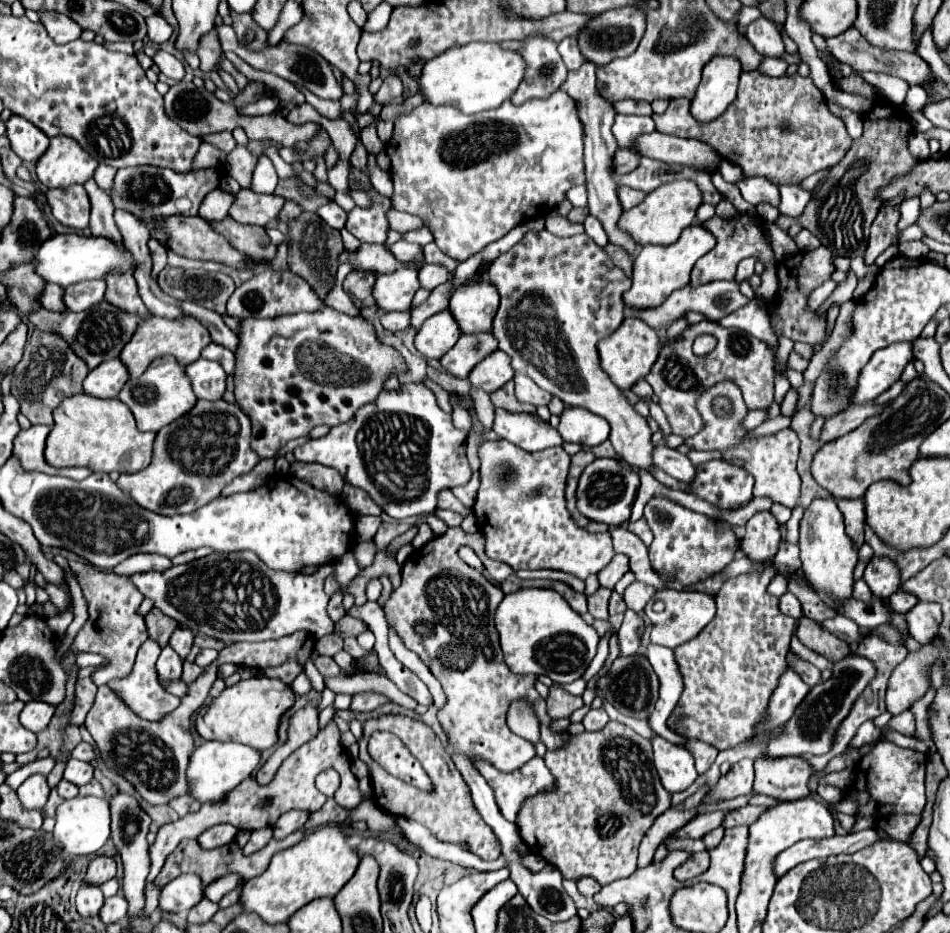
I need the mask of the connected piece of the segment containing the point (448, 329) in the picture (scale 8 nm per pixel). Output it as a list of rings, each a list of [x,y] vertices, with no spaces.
[[[442,310],[422,324],[416,334],[414,346],[426,358],[442,358],[458,338],[458,324],[452,320],[450,310]]]

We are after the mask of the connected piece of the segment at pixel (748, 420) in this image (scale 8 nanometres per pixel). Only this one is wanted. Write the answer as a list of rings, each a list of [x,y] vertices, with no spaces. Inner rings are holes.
[[[762,408],[762,410],[750,410],[744,418],[744,428],[748,430],[754,430],[756,426],[760,426],[762,422],[768,420],[768,408]]]

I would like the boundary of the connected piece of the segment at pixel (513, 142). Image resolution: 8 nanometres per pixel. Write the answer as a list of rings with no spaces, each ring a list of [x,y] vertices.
[[[562,90],[546,100],[530,100],[520,106],[508,100],[500,108],[478,116],[420,104],[396,118],[386,154],[392,160],[394,208],[420,216],[432,230],[436,246],[460,262],[480,252],[488,242],[506,236],[522,218],[548,214],[566,198],[572,186],[584,184],[584,126],[576,100]]]

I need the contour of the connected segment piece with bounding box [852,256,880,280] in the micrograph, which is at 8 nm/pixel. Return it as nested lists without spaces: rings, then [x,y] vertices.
[[[858,256],[858,258],[854,258],[854,260],[852,260],[852,272],[856,274],[856,278],[858,278],[858,280],[862,280],[862,278],[866,278],[866,276],[876,276],[876,274],[878,274],[878,270],[880,270],[880,268],[878,268],[876,264],[866,266],[862,256]]]

